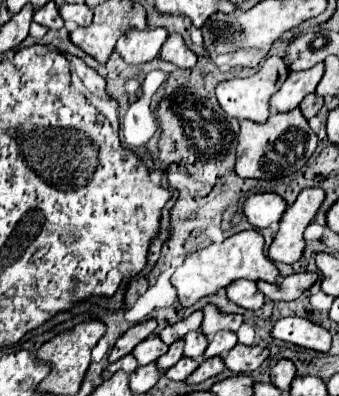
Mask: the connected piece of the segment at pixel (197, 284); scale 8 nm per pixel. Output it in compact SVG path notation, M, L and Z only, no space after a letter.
M246 230L238 232L230 238L226 238L222 244L210 244L206 248L200 248L186 256L184 264L176 268L172 274L172 284L178 290L178 300L182 306L192 306L204 296L210 296L230 284L232 280L246 278L246 280L266 280L270 284L276 284L278 270L274 262L264 254L264 238L258 230Z

